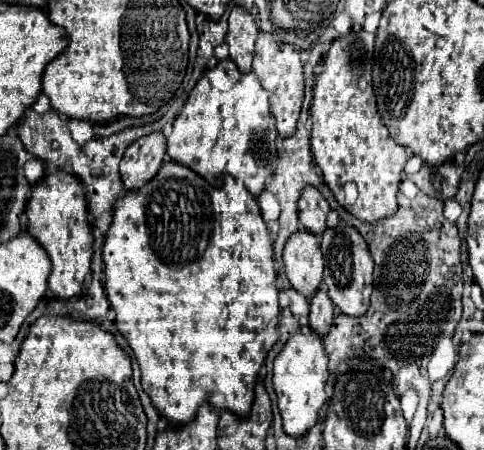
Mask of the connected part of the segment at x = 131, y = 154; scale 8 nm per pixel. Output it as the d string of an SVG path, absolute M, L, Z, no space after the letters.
M154 132L150 136L138 138L130 148L124 152L120 164L120 178L126 190L140 190L146 182L150 182L166 156L166 138L162 132Z

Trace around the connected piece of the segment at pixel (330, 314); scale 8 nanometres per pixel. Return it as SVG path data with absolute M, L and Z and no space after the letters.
M320 290L310 300L310 328L324 338L332 326L332 320L334 320L334 304L330 304L326 290Z

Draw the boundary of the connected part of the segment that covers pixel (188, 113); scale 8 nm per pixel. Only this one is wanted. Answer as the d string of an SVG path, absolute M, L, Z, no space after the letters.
M220 60L212 70L208 70L194 90L190 92L182 112L172 124L172 132L168 136L168 156L172 162L178 162L196 174L200 174L210 186L220 186L224 176L230 176L238 182L244 182L246 190L252 196L260 196L266 188L266 182L272 178L276 170L276 146L278 130L274 126L274 118L268 108L268 92L258 84L254 72L242 74L232 60Z

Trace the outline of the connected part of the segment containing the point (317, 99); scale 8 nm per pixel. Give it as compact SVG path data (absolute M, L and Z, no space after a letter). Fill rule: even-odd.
M364 30L356 34L350 32L348 36L334 40L322 60L324 70L316 76L314 100L310 108L312 158L322 168L324 182L332 190L336 202L352 216L368 224L390 218L398 210L396 194L408 160L406 148L394 144L386 128L382 128L382 120L378 120L370 76L372 52L374 34ZM346 182L354 182L358 186L354 205L345 203L342 187Z

